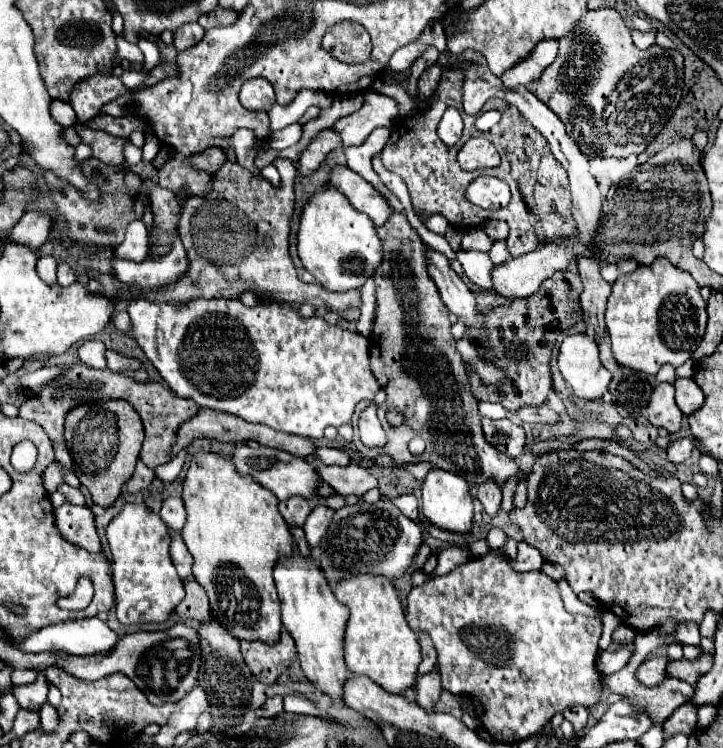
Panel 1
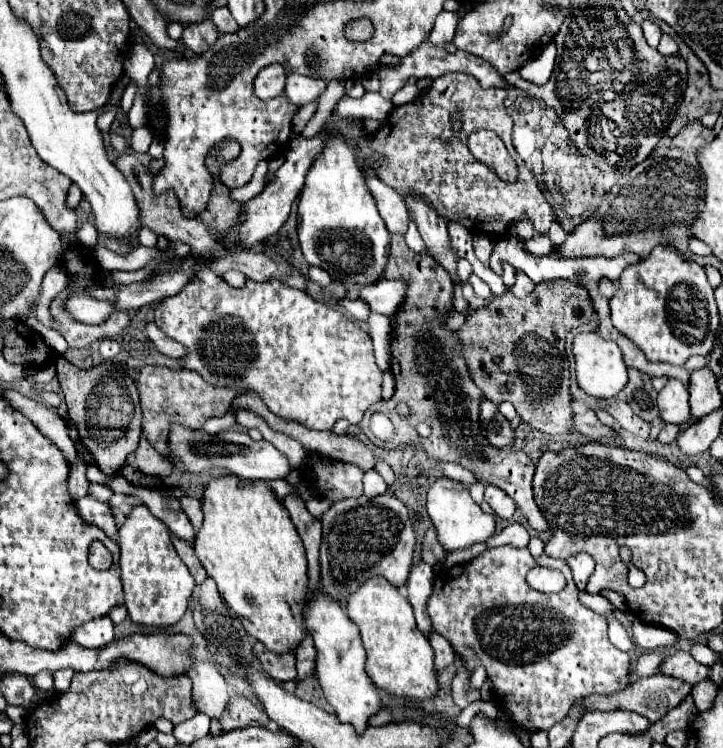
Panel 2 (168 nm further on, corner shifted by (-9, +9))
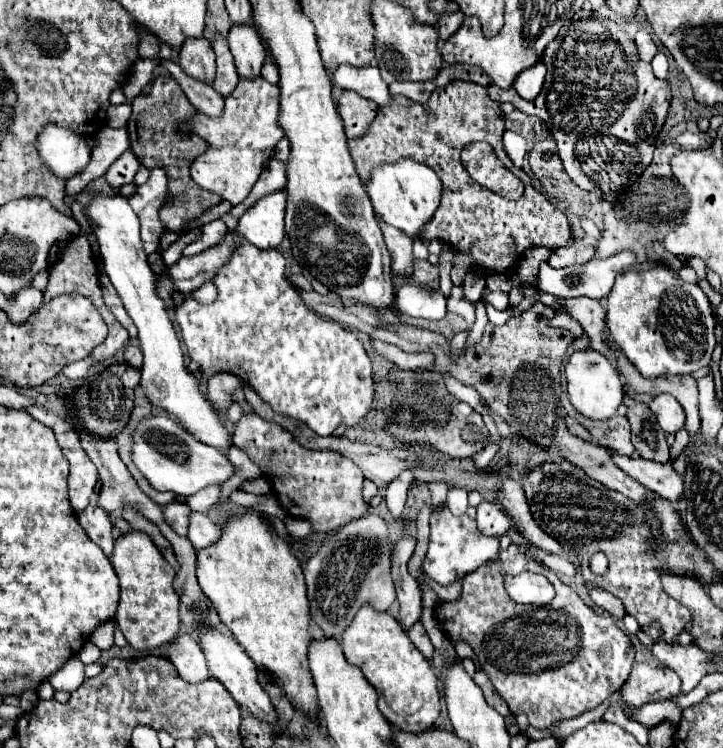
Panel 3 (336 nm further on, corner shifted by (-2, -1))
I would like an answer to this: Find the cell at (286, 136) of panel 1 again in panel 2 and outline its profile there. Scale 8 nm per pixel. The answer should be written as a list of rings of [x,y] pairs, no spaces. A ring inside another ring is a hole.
[[[365,92],[365,96],[359,100],[343,96],[335,106],[335,116],[373,118],[383,122],[391,114],[391,110],[393,110],[393,104],[389,104],[389,100],[383,100],[379,92]]]

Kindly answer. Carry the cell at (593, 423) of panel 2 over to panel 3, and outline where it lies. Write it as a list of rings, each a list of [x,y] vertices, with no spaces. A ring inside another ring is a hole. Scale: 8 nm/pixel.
[[[612,454],[612,460],[620,470],[630,474],[634,480],[644,484],[654,494],[658,494],[670,502],[678,502],[682,498],[684,480],[672,468],[670,462],[654,464],[650,460],[642,460],[642,458],[632,460],[630,456],[618,456],[618,454]]]

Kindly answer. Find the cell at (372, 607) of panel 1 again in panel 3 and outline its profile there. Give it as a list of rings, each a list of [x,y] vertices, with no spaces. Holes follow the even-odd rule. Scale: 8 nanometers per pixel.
[[[362,606],[342,638],[342,650],[350,664],[358,666],[364,678],[378,692],[378,706],[390,724],[404,732],[426,732],[440,716],[438,678],[430,662],[410,642],[406,630],[388,612],[376,612],[370,606]]]

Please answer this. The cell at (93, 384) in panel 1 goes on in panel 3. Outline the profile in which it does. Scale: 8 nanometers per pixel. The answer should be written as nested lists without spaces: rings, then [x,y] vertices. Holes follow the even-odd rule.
[[[216,374],[214,378],[208,380],[208,400],[214,404],[218,410],[226,410],[232,404],[232,392],[242,386],[242,380],[234,374]]]

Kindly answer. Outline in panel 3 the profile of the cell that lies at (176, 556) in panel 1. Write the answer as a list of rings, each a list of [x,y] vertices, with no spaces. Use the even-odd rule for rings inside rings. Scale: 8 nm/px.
[[[168,504],[164,506],[164,516],[166,516],[166,522],[172,526],[172,530],[180,536],[186,536],[188,532],[188,522],[190,522],[190,514],[192,510],[188,508],[188,504]]]

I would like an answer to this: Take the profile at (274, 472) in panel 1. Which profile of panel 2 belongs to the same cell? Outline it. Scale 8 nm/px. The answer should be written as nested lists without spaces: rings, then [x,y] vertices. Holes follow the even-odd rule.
[[[171,426],[171,462],[181,472],[205,472],[209,468],[225,468],[227,472],[245,478],[245,480],[285,480],[293,470],[287,456],[279,452],[271,442],[261,440],[253,442],[243,432],[221,432],[221,434],[205,434],[203,430],[189,430],[183,426]]]

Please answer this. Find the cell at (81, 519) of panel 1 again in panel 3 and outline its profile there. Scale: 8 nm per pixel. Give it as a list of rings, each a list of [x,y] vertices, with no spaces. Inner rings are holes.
[[[90,504],[86,510],[78,514],[78,522],[86,530],[86,534],[92,538],[92,542],[98,544],[106,556],[112,556],[114,536],[112,536],[110,514],[100,506]]]

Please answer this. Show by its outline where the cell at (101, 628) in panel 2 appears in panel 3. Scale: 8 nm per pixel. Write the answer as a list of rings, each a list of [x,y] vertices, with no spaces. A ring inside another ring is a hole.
[[[86,642],[86,646],[78,652],[78,658],[80,658],[84,664],[98,662],[98,658],[100,658],[100,648],[98,648],[98,646],[94,646],[92,642]]]

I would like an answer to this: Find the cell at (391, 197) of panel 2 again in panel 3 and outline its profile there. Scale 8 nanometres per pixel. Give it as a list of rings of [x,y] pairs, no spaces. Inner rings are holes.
[[[380,222],[388,252],[392,256],[392,270],[396,276],[402,278],[410,278],[412,274],[412,266],[414,266],[414,254],[412,254],[412,238],[406,238],[406,234],[402,234],[402,230]]]

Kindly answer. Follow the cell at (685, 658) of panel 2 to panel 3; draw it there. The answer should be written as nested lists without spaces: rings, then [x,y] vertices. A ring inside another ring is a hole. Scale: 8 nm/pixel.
[[[634,664],[628,682],[620,688],[624,706],[644,706],[646,702],[660,702],[666,698],[674,698],[680,692],[680,678],[668,666],[650,666],[650,664]]]

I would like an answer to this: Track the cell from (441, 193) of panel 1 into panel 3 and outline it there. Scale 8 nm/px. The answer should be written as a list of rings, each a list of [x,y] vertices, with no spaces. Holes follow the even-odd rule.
[[[450,82],[444,88],[434,90],[430,96],[430,114],[416,112],[416,102],[410,102],[404,96],[392,96],[392,102],[382,106],[376,118],[370,122],[368,130],[348,140],[352,160],[360,178],[366,182],[374,166],[382,162],[396,162],[398,158],[414,158],[430,166],[444,184],[442,200],[426,230],[422,230],[422,240],[430,242],[438,238],[440,242],[452,246],[456,252],[470,252],[474,264],[484,272],[494,274],[514,274],[516,264],[522,254],[532,246],[546,246],[550,250],[568,246],[572,240],[566,214],[560,212],[542,192],[538,192],[530,176],[516,168],[504,152],[502,134],[504,134],[504,114],[500,104],[490,100],[486,88],[474,82]],[[486,140],[488,144],[500,144],[496,154],[504,164],[514,170],[514,174],[526,184],[526,192],[520,200],[506,200],[492,190],[476,184],[460,162],[460,152],[466,144]]]

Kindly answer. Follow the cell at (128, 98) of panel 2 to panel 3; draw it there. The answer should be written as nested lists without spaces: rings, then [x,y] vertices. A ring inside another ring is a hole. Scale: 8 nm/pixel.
[[[104,126],[98,134],[96,134],[98,146],[92,150],[92,160],[90,166],[86,166],[86,170],[82,174],[78,174],[78,178],[70,178],[66,184],[66,194],[74,196],[80,190],[84,190],[92,180],[100,178],[106,174],[106,170],[110,168],[110,164],[124,152],[130,148],[130,140],[126,134],[126,128],[108,128]]]

